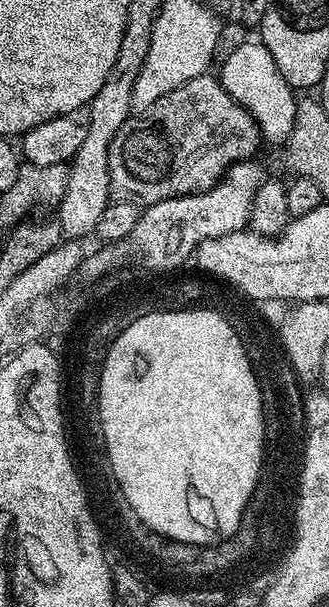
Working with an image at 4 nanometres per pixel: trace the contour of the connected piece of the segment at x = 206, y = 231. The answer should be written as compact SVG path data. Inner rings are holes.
M255 160L234 162L211 189L197 194L178 194L175 198L146 207L131 235L124 242L99 248L99 258L92 258L90 264L84 264L87 270L102 270L104 274L110 274L124 262L134 260L147 272L175 272L173 270L186 258L188 261L194 255L195 247L205 240L244 229L251 221L253 196L265 181L265 173L257 163Z

